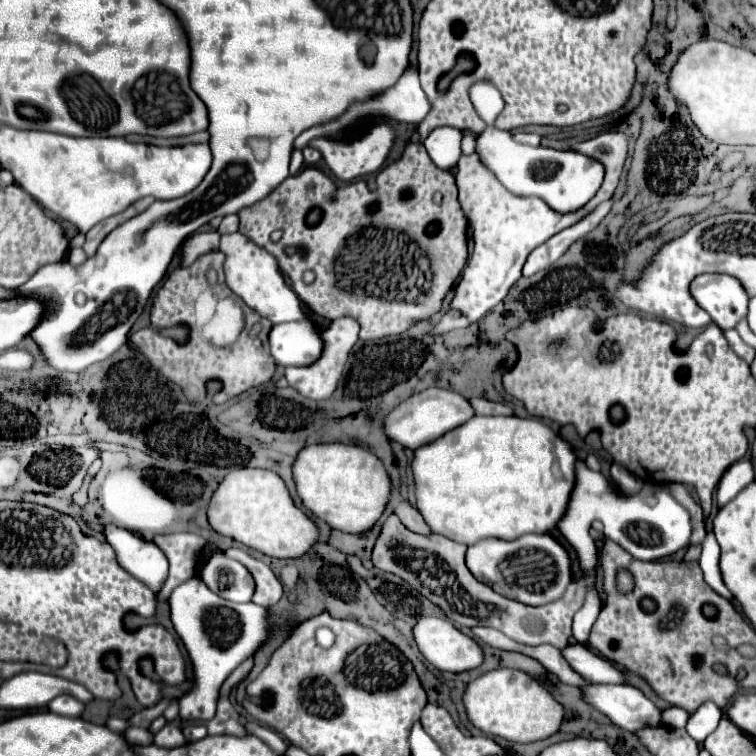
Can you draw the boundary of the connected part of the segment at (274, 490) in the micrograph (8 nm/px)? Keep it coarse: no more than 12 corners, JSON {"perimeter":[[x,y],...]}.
{"perimeter":[[268,469],[230,471],[212,495],[218,533],[276,559],[320,537]]}

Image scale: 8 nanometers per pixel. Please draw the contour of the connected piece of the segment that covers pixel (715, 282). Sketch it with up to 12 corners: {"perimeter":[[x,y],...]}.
{"perimeter":[[698,275],[690,291],[720,329],[750,297],[732,275]]}

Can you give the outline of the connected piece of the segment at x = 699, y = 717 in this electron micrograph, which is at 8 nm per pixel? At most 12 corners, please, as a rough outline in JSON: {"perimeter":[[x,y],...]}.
{"perimeter":[[706,701],[690,715],[686,731],[704,739],[722,719],[722,709]]}

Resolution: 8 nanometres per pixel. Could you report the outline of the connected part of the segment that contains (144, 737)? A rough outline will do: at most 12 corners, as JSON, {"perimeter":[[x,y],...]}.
{"perimeter":[[130,725],[124,737],[134,745],[150,745],[154,735],[148,729]]}

